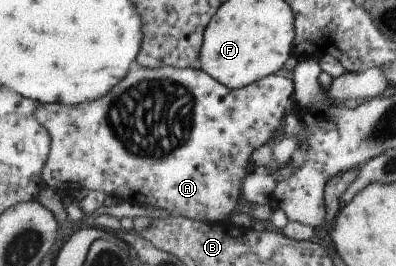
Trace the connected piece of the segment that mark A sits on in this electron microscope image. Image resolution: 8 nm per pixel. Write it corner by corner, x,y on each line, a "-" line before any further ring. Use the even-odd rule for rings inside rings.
135,63
129,73
121,80
107,95
80,103
75,106
68,106
60,103
39,104
36,107
35,115
42,126
45,126
52,137
52,152
44,167
43,177
47,186
54,189
67,189
77,191
79,189
95,190
105,192
109,196
115,196
122,201
132,202
143,207
156,207
167,210
171,213
180,213
181,216
204,222
229,221
231,213
239,205
239,197
243,195
244,181
252,170
249,171
249,163
253,153
265,145
276,141
281,135
287,132
288,122
291,111
294,109
294,95
296,86
291,76
288,74
277,73
264,77
247,87
240,90
226,88
220,81
213,79
205,70
199,66
186,68
174,68
170,65
167,68
144,68

